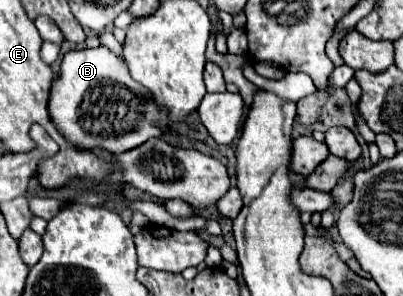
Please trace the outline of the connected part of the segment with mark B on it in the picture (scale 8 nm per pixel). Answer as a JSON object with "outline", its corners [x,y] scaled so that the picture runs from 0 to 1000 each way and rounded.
{"outline":[[[253,152],[238,166],[184,166],[159,186],[149,213],[149,247],[124,301],[119,382],[124,409],[149,443],[149,456],[159,456],[174,490],[213,510],[248,497],[273,517],[308,517],[352,490],[372,463],[402,463],[407,443],[392,429],[392,416],[417,422],[417,375],[392,361],[382,328],[372,328],[372,307],[362,307],[342,274],[323,260],[313,199],[283,186],[273,166]]]}

